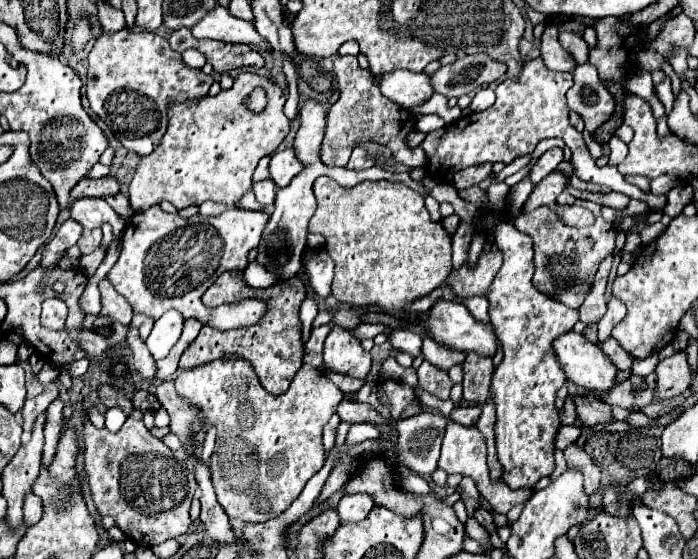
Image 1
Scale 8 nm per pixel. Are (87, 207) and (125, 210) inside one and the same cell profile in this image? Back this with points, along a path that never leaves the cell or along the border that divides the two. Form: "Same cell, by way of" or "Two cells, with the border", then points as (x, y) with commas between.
Two cells, with the border (106, 199), (106, 202), (109, 204), (109, 206), (111, 206), (114, 209), (114, 212), (117, 212), (119, 215)

